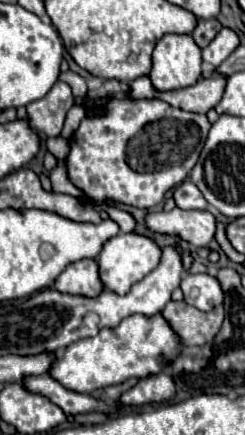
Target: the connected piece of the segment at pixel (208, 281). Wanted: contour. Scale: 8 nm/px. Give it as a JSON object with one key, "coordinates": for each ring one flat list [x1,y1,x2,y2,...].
{"coordinates":[[186,274,180,284,184,292,184,302,198,310,212,310,222,304,224,292,218,278,210,274]]}

